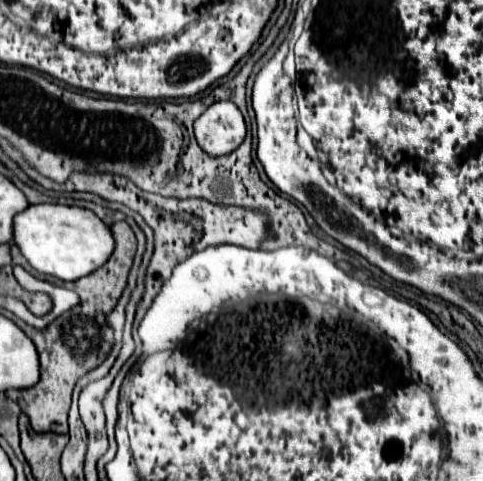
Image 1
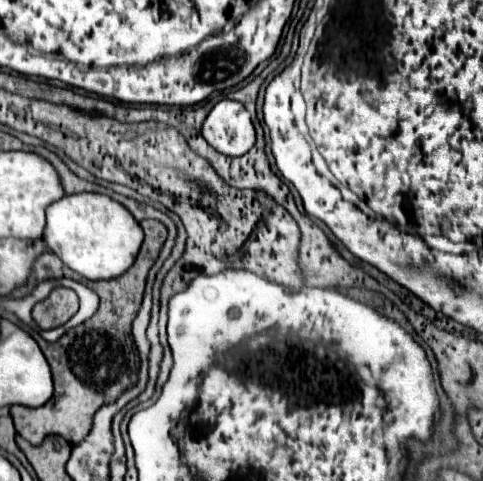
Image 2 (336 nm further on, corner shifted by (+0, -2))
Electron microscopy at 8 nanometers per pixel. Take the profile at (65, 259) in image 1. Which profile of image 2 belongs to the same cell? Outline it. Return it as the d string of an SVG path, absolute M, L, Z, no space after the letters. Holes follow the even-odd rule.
M82 192L64 196L48 206L44 240L66 266L88 280L112 280L134 264L144 242L144 232L140 222L120 202L104 194Z

